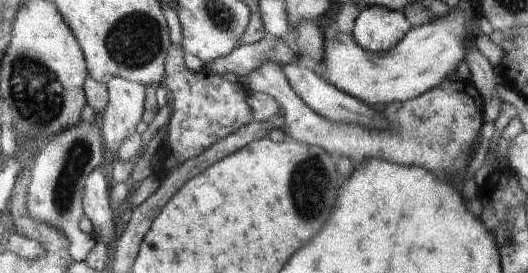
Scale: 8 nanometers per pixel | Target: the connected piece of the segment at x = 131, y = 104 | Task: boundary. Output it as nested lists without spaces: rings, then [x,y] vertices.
[[[122,77],[107,82],[108,104],[103,112],[102,127],[105,148],[118,160],[122,143],[136,132],[144,114],[146,85]]]

